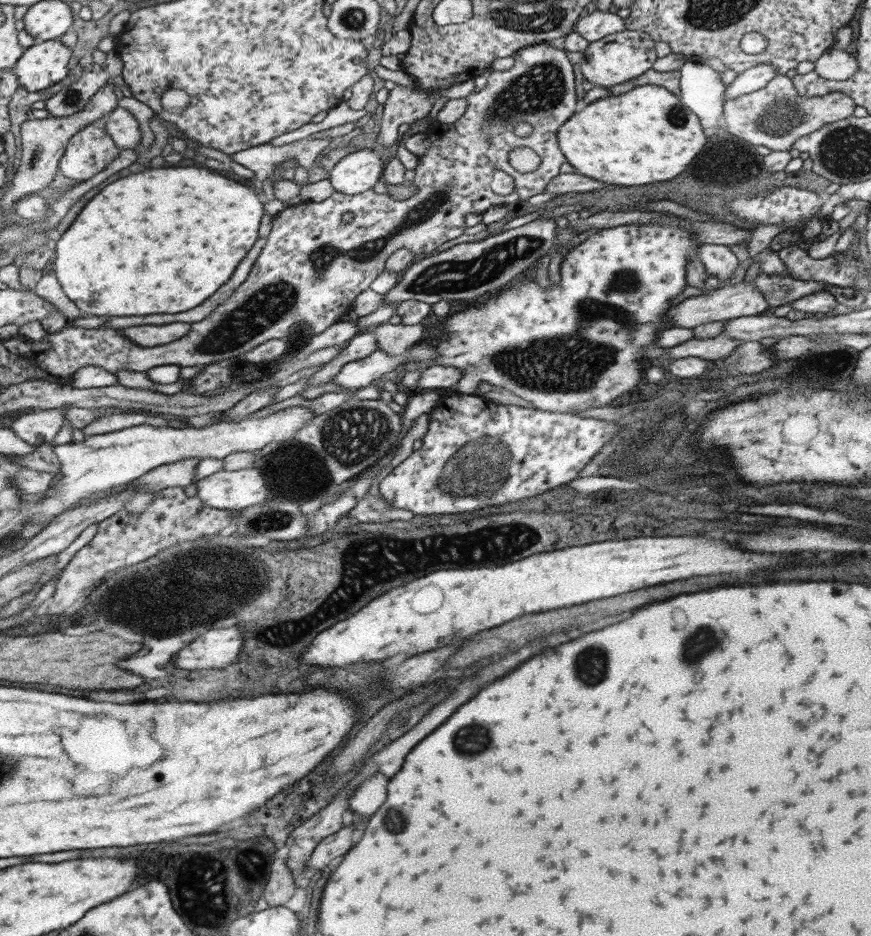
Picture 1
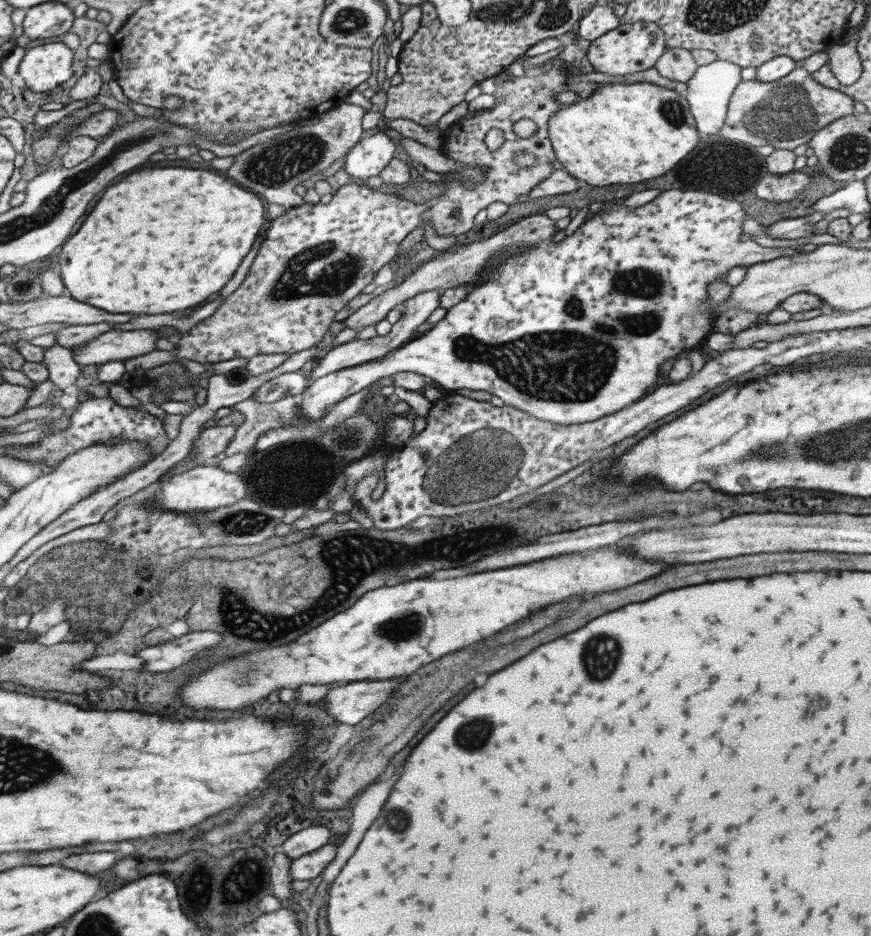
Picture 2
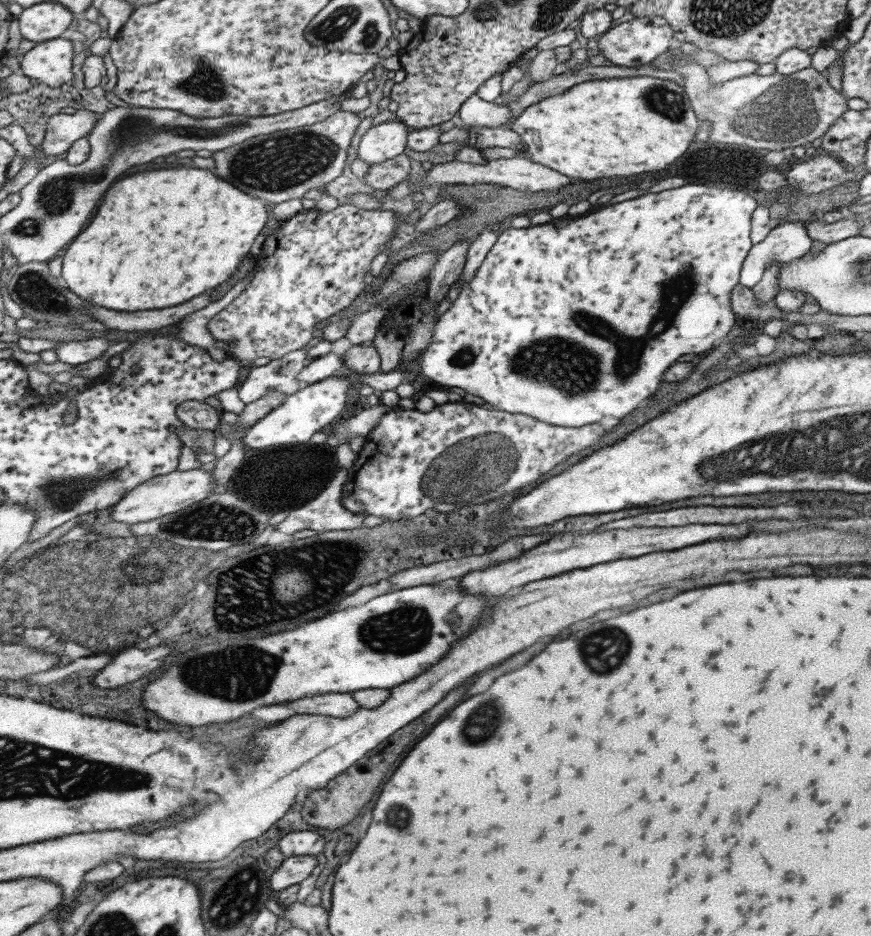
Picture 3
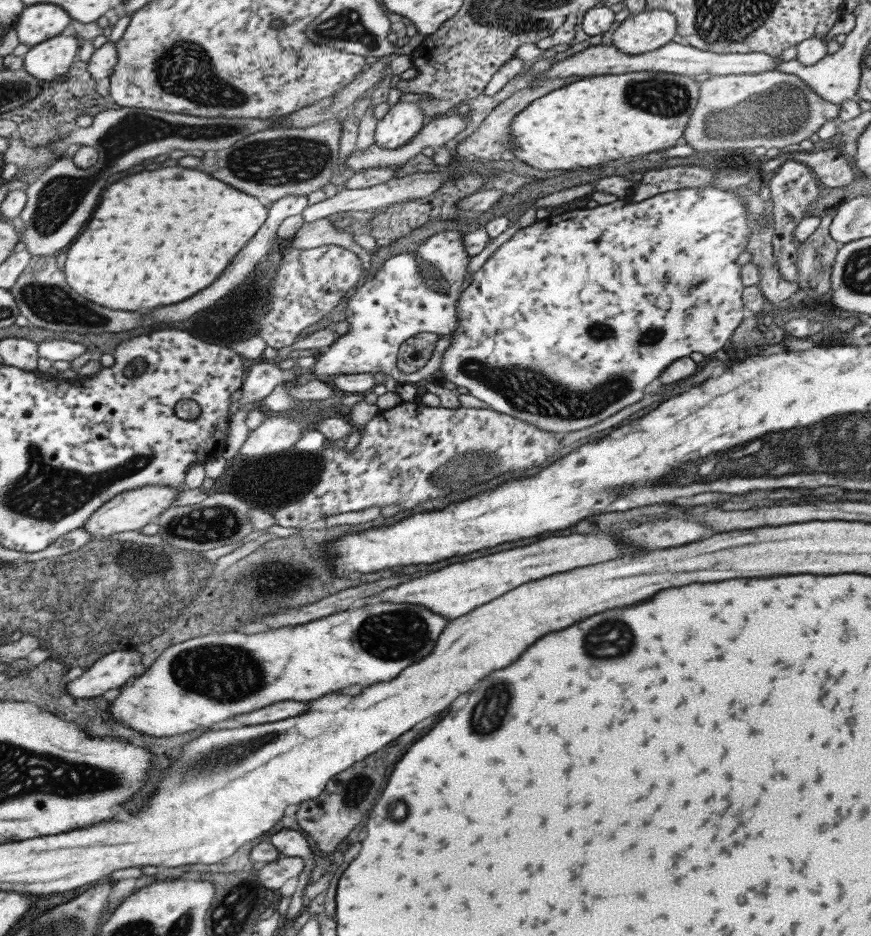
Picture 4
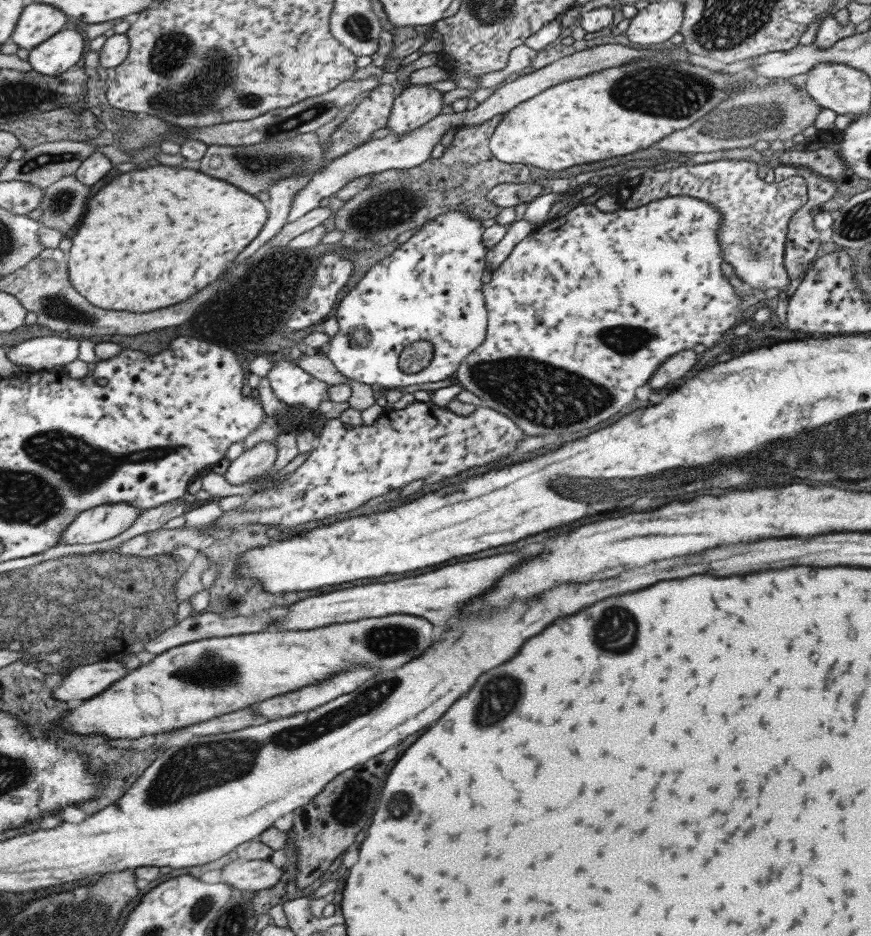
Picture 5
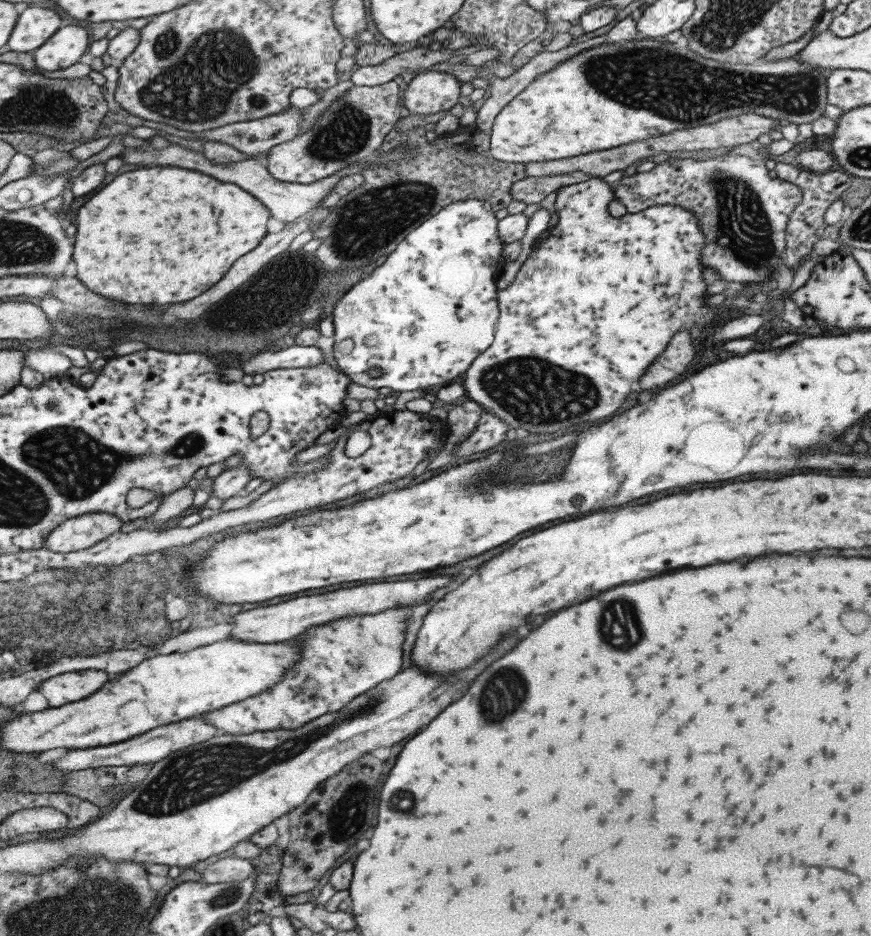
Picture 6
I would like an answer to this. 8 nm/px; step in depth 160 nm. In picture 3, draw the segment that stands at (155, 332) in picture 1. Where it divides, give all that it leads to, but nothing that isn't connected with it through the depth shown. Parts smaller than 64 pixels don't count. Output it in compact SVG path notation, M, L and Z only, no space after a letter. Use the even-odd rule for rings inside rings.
M90 338L85 341L58 343L53 351L57 361L75 367L99 358L112 343L113 341L105 338Z

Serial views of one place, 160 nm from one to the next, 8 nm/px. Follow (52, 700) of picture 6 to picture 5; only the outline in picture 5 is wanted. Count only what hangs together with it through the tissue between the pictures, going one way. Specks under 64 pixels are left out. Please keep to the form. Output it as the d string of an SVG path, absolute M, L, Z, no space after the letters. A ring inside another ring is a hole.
M119 658L101 660L99 666L92 663L81 665L63 676L63 683L51 691L52 697L63 702L75 700L78 703L91 696L97 696L105 690L105 686L113 684L128 672Z

